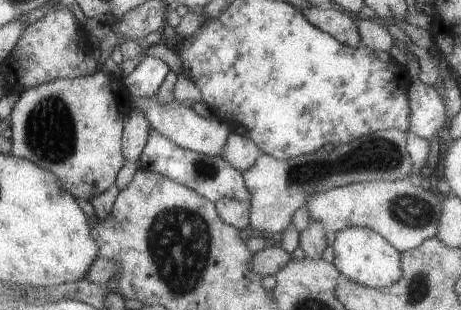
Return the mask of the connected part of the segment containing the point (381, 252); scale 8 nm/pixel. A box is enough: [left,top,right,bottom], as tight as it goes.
[333,226,402,288]

